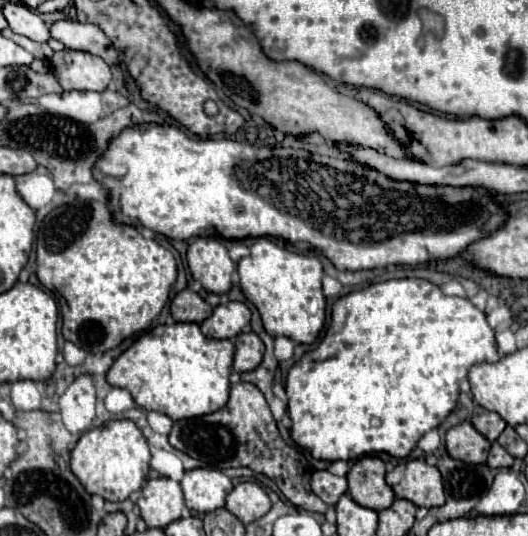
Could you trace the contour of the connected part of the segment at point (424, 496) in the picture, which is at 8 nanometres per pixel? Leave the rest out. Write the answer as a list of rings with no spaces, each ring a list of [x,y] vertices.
[[[424,459],[404,461],[386,477],[396,497],[408,499],[418,507],[440,507],[444,505],[444,489],[440,471],[428,465]]]

